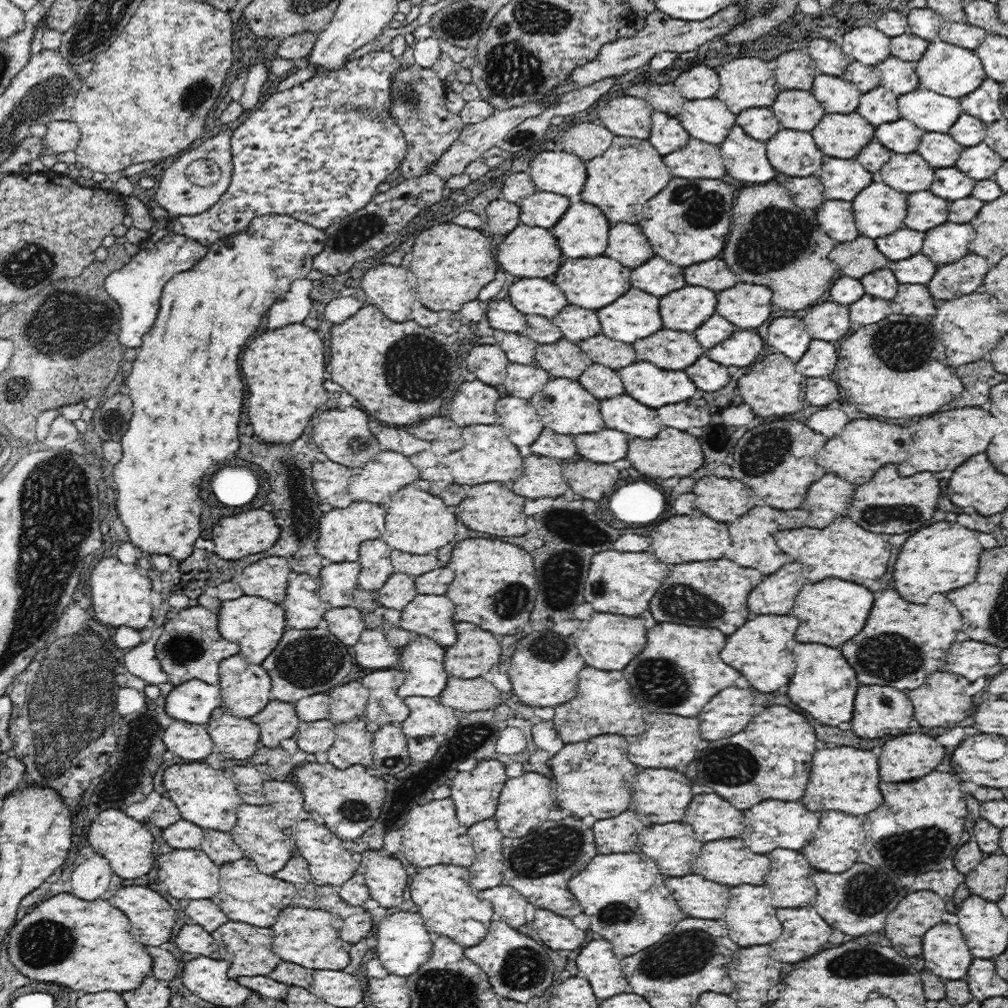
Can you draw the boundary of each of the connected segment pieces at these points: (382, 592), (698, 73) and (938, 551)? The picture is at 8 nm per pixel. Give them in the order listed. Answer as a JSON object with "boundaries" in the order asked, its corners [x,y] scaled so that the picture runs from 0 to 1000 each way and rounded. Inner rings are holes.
{"boundaries":[[[[389,568],[379,583],[374,586],[379,602],[399,606],[413,591],[412,572],[399,568]]],[[[691,63],[676,72],[667,83],[671,84],[672,90],[684,100],[708,96],[715,81],[709,68]]],[[[929,518],[921,524],[915,524],[899,536],[891,550],[891,556],[887,560],[887,583],[897,595],[903,595],[907,599],[917,599],[929,587],[954,583],[968,575],[974,546],[976,544],[970,538],[970,528],[964,528],[952,520]]]]}

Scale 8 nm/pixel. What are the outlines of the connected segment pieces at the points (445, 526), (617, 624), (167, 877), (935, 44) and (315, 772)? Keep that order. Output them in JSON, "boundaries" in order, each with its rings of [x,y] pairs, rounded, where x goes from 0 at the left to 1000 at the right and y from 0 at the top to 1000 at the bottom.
{"boundaries":[[[[407,480],[399,484],[385,500],[382,514],[383,526],[378,535],[390,546],[407,550],[422,551],[427,546],[436,546],[440,540],[448,538],[452,532],[454,514],[446,506],[450,504],[442,502],[437,493],[427,492],[425,488],[415,486],[413,480]]],[[[601,607],[587,608],[583,616],[576,616],[567,632],[571,635],[571,643],[575,645],[580,655],[580,661],[598,666],[617,666],[637,647],[641,639],[639,617],[641,615],[635,611],[619,611]]],[[[173,842],[166,847],[156,847],[157,859],[156,869],[173,891],[187,893],[196,893],[201,891],[212,891],[217,885],[218,860],[212,857],[208,850],[198,842]]],[[[927,40],[921,45],[915,58],[908,63],[908,70],[913,86],[949,98],[966,91],[979,78],[974,61],[968,53],[932,40]]],[[[303,757],[292,764],[294,780],[302,789],[301,803],[315,817],[325,820],[337,833],[352,834],[362,829],[377,810],[382,794],[382,774],[371,771],[365,762],[351,759],[335,763],[327,757]]]]}

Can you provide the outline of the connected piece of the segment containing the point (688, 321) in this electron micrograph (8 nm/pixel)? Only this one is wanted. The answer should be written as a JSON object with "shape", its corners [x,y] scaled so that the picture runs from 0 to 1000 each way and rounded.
{"shape":[[[683,284],[665,290],[655,298],[659,325],[688,330],[710,310],[710,290],[704,286]]]}

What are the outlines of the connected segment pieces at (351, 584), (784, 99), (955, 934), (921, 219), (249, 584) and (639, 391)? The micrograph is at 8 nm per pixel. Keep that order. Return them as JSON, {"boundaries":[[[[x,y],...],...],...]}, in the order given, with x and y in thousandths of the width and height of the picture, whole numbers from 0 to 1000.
{"boundaries":[[[[356,557],[327,559],[317,563],[317,594],[331,603],[342,603],[347,600],[349,586],[355,581],[358,566]]],[[[779,88],[772,92],[765,108],[778,128],[805,131],[819,111],[805,90]]],[[[931,917],[917,927],[915,950],[921,963],[940,972],[957,971],[964,954],[962,940],[946,917]]],[[[911,189],[900,193],[900,213],[897,222],[905,228],[919,230],[940,218],[941,199],[925,189]]],[[[267,552],[245,561],[236,579],[245,591],[256,591],[273,599],[281,599],[289,562],[282,553]]],[[[631,359],[612,369],[621,391],[645,405],[655,405],[689,394],[690,382],[680,369],[655,367],[643,359]]]]}

